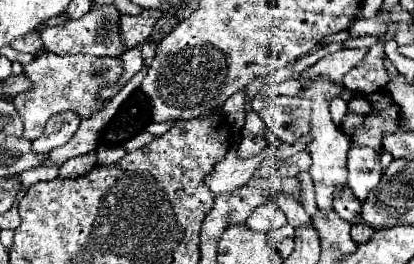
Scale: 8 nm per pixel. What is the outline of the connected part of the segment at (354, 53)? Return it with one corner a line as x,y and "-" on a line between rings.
343,48
343,50
335,52
335,54
329,54
325,58
321,58
317,64
307,68
303,72
303,76
299,76
299,78
303,78
305,82
311,82
315,74
325,74
333,82
343,86
343,76
351,68
355,68
363,60
365,54
367,54
367,48

